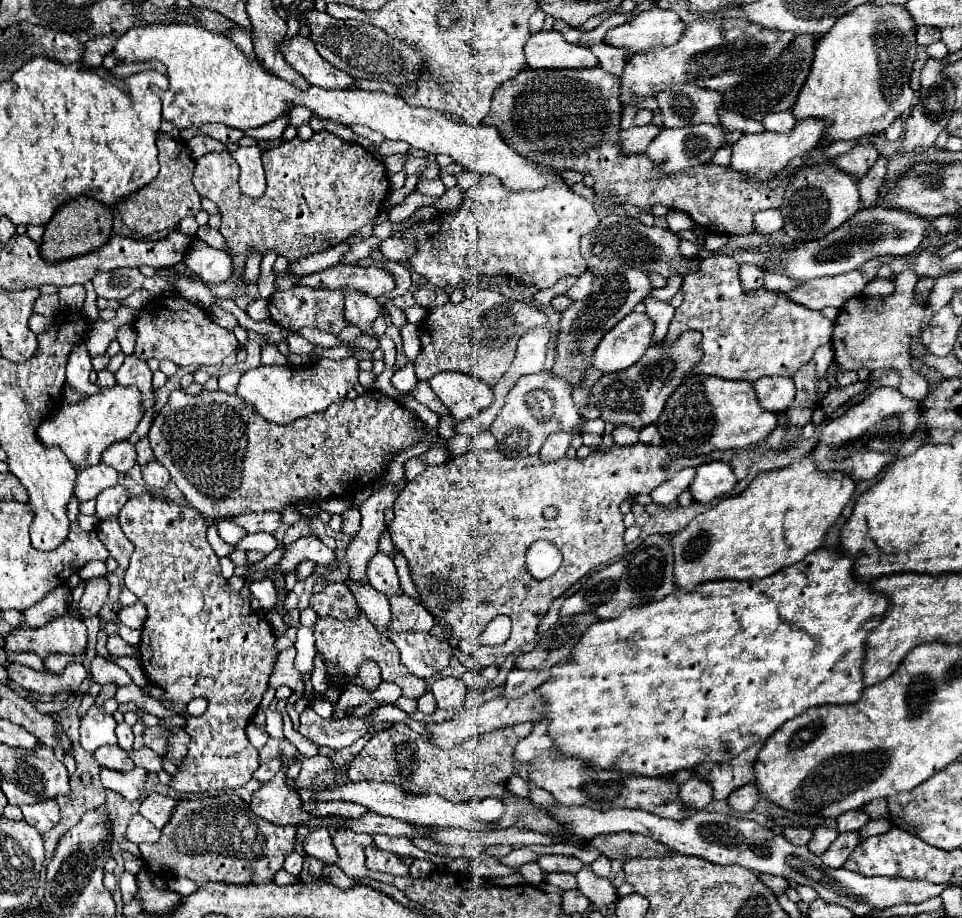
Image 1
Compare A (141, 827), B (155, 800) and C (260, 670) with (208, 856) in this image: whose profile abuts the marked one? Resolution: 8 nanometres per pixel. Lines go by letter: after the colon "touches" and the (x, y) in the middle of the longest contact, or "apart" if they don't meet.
A: touches (153, 842)
B: touches (171, 816)
C: touches (195, 794)

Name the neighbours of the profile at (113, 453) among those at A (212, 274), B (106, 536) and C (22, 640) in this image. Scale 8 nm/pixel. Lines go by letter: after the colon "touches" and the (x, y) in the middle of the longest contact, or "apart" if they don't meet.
A: apart
B: apart
C: apart

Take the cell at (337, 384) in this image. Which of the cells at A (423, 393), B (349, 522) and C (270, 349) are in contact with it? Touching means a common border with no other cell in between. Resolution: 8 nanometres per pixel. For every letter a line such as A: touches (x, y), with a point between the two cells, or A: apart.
A: apart
B: apart
C: touches (274, 365)

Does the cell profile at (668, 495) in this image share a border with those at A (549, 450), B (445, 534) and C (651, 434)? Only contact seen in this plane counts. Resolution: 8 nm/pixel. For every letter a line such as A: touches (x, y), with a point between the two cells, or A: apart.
A: apart
B: touches (658, 485)
C: apart

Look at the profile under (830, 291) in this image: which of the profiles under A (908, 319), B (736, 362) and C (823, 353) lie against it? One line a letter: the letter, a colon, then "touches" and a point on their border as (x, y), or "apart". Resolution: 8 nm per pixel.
A: touches (848, 300)
B: touches (801, 304)
C: apart

